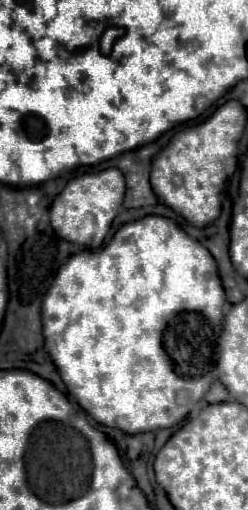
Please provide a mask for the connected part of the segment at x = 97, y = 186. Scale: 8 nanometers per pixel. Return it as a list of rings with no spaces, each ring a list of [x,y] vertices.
[[[118,168],[102,170],[100,174],[84,174],[68,182],[68,186],[54,198],[50,206],[50,226],[66,242],[76,242],[90,249],[99,249],[104,244],[112,220],[124,200],[124,176]]]

